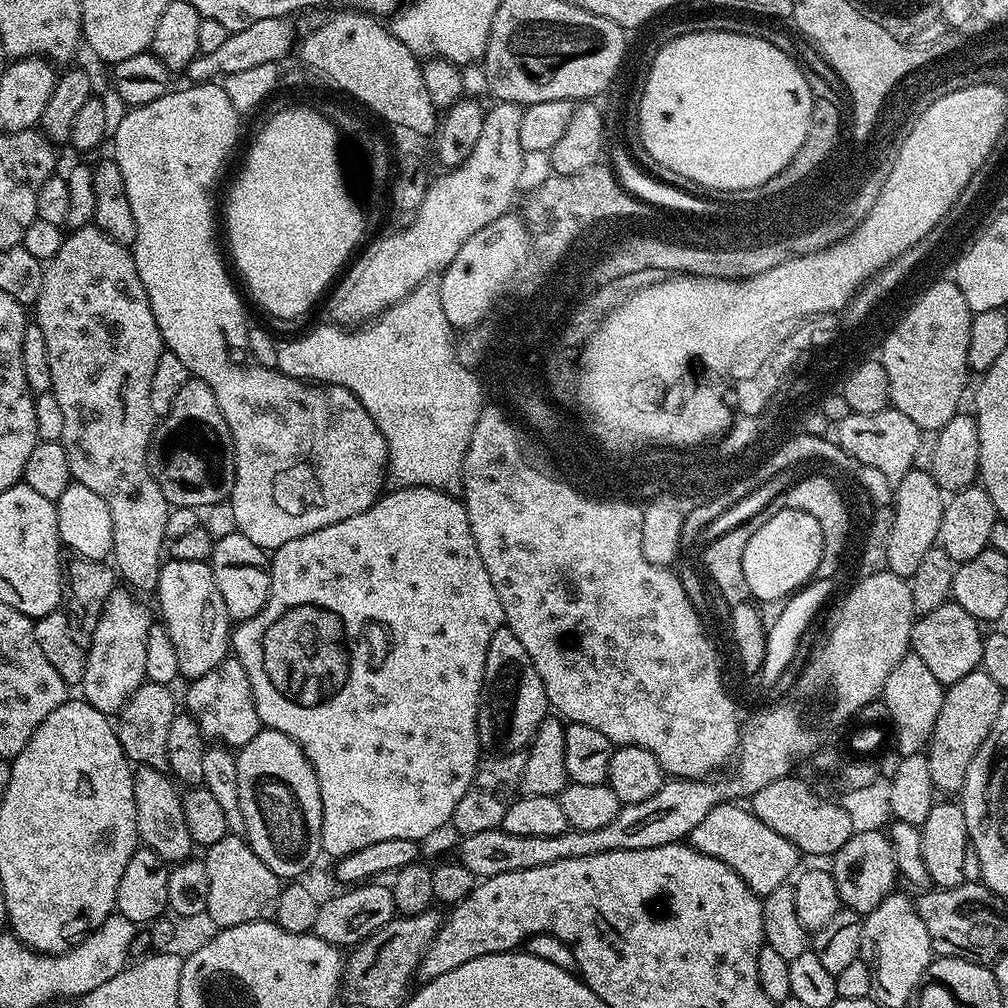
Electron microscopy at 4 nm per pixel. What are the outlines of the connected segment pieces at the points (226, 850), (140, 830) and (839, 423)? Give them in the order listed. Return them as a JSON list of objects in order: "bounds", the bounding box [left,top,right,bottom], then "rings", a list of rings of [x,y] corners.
[{"bounds":[203,836,281,929],"rings":[[[223,836],[218,842],[207,845],[208,856],[203,857],[206,866],[206,874],[210,874],[210,898],[208,899],[207,919],[216,923],[217,929],[238,926],[246,922],[258,922],[259,920],[272,920],[276,914],[281,877],[275,876],[254,854],[244,836]]]},{"bounds":[133,765,194,863],"rings":[[[139,765],[134,770],[133,776],[135,824],[139,841],[145,847],[151,849],[152,852],[163,858],[165,863],[180,863],[183,860],[189,859],[193,853],[191,850],[192,848],[194,849],[194,841],[192,836],[189,834],[189,828],[186,826],[183,799],[179,796],[178,792],[176,794],[173,779],[161,769],[146,767],[144,765]]]},{"bounds":[834,406,921,486],"rings":[[[891,406],[878,410],[878,414],[858,414],[851,412],[846,418],[835,421],[834,440],[840,445],[846,454],[850,454],[865,469],[873,468],[884,480],[889,480],[889,485],[894,486],[913,468],[914,454],[918,451],[921,429],[906,418],[906,414],[899,412],[897,408]]]}]

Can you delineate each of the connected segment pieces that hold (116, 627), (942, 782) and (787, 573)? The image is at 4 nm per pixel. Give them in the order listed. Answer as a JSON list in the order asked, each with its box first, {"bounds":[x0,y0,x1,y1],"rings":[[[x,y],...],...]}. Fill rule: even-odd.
[{"bounds":[82,590,154,713],"rings":[[[128,590],[112,592],[98,618],[98,630],[94,630],[92,645],[86,650],[82,696],[99,712],[119,713],[134,690],[145,683],[146,638],[152,629],[154,616],[148,613],[147,606],[140,600],[143,599],[137,598]]]},{"bounds":[926,670,1005,793],"rings":[[[982,670],[966,674],[966,678],[958,678],[958,682],[947,685],[942,710],[938,710],[938,722],[934,722],[934,734],[926,749],[932,784],[941,793],[959,793],[963,789],[966,770],[970,770],[974,754],[978,754],[982,742],[986,742],[1005,699],[998,682]]]},{"bounds":[742,507,824,601],"rings":[[[781,507],[778,514],[770,518],[754,532],[746,545],[742,555],[743,573],[746,574],[746,583],[751,595],[757,601],[776,598],[788,598],[797,590],[804,588],[815,577],[819,570],[819,562],[824,559],[824,543],[822,542],[822,529],[815,518],[810,514],[802,514],[802,510],[790,510]]]}]

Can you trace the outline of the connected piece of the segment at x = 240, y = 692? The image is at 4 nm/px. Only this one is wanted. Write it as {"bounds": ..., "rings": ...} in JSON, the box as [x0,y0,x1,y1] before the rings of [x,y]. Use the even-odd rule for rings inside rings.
{"bounds":[182,658,262,750],"rings":[[[226,658],[214,666],[214,670],[202,674],[202,678],[191,681],[187,685],[188,693],[182,696],[182,704],[187,715],[193,716],[209,741],[232,750],[239,750],[250,742],[260,731],[262,725],[258,718],[258,710],[254,706],[254,694],[250,686],[250,678],[235,658]]]}

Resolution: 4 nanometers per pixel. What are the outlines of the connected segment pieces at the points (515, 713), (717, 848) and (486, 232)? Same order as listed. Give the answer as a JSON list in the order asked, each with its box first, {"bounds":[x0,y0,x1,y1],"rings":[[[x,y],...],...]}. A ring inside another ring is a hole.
[{"bounds":[478,626,550,756],"rings":[[[507,626],[500,628],[494,638],[490,638],[490,646],[486,650],[484,685],[480,691],[478,710],[481,749],[493,756],[525,751],[549,712],[550,705],[542,678],[538,678],[538,670],[534,670],[534,662],[530,662],[526,646],[518,642],[518,637]]]},{"bounds":[690,802,802,898],"rings":[[[740,802],[714,806],[714,810],[710,810],[710,814],[706,814],[698,826],[694,826],[690,843],[702,854],[710,854],[710,858],[726,862],[726,866],[730,866],[730,870],[734,870],[734,874],[738,874],[746,886],[750,886],[750,890],[754,890],[761,898],[778,890],[778,886],[789,883],[801,867],[802,853],[794,846],[794,842],[770,830],[762,818],[755,816]]]},{"bounds":[439,214,528,330],"rings":[[[505,214],[494,222],[490,222],[490,226],[482,226],[482,230],[478,234],[474,234],[474,238],[470,238],[470,242],[466,242],[466,246],[462,246],[462,250],[458,250],[454,262],[450,262],[450,266],[444,269],[439,277],[442,310],[446,313],[448,323],[452,325],[453,329],[472,330],[475,326],[473,321],[483,316],[484,309],[488,306],[491,297],[495,294],[503,297],[507,293],[508,283],[513,283],[517,279],[517,273],[522,268],[521,259],[528,238],[528,228],[519,215],[517,217],[512,215]]]}]

